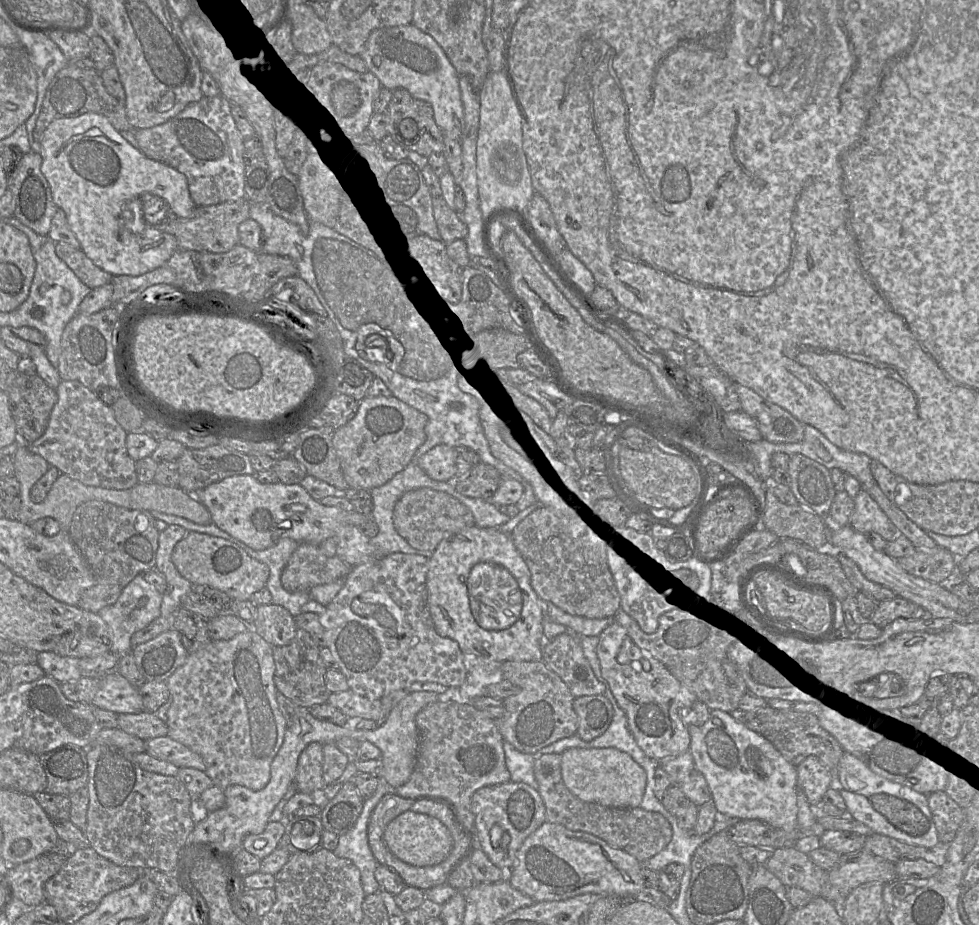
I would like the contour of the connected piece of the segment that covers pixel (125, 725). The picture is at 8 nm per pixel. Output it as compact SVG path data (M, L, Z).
M152 712L118 714L117 722L119 729L144 741L151 738L164 737L168 733L166 722L159 719Z

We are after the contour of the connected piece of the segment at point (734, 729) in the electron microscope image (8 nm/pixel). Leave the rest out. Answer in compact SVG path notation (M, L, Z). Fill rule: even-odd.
M719 709L710 710L709 718L702 726L687 727L689 751L696 770L704 776L709 786L718 815L740 820L761 820L784 831L798 828L797 768L770 741L736 721L730 713ZM756 756L771 763L770 775L759 773Z

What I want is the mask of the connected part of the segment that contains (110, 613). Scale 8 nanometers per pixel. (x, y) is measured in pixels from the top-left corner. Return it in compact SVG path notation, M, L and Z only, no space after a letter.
M138 574L123 588L114 604L102 608L97 614L110 630L111 648L109 652L116 656L131 652L130 639L132 634L159 617L161 601L162 594L154 586L146 582L142 574Z

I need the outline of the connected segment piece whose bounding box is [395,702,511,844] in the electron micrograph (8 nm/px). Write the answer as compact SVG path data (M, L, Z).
M435 702L432 704L427 705L426 707L424 707L417 715L416 715L416 725L417 725L417 729L419 732L419 746L418 746L418 752L417 752L417 759L416 759L416 764L414 767L414 770L409 778L409 780L402 786L396 787L396 794L398 796L401 796L403 798L409 798L409 799L439 799L442 800L448 804L450 804L450 806L452 807L454 814L456 816L457 821L459 822L459 824L469 833L474 835L474 844L476 844L475 842L475 824L474 824L474 814L472 813L471 810L471 798L472 795L480 788L484 787L484 786L490 786L490 785L497 785L497 784L503 784L503 783L507 783L510 781L511 775L506 767L506 762L505 762L505 753L504 753L504 740L502 735L500 734L497 725L495 723L494 720L486 717L482 712L478 711L477 709L475 709L471 704L460 704L460 703L455 703L455 702Z

